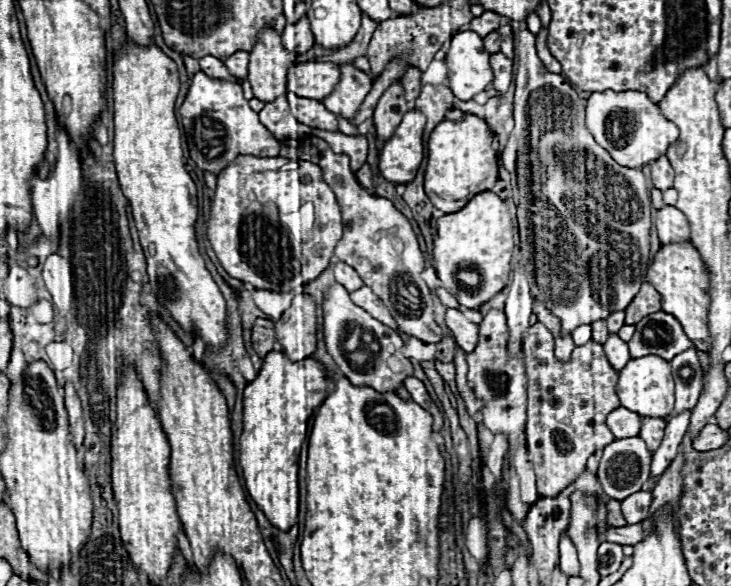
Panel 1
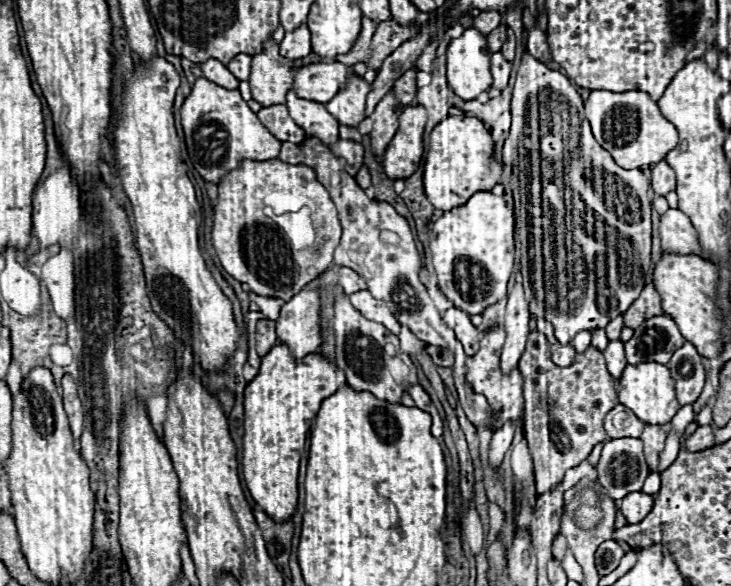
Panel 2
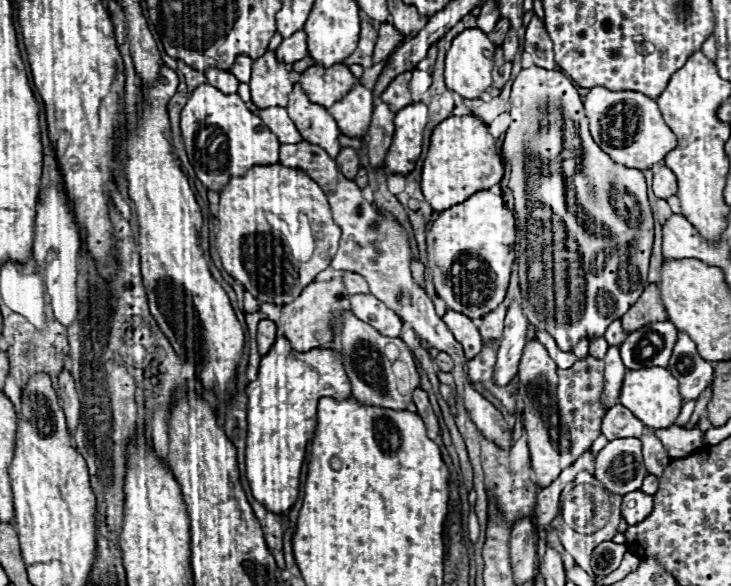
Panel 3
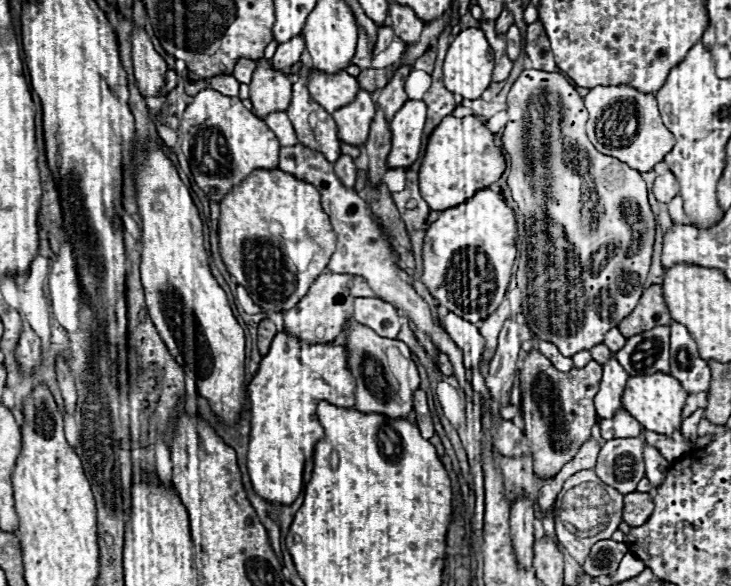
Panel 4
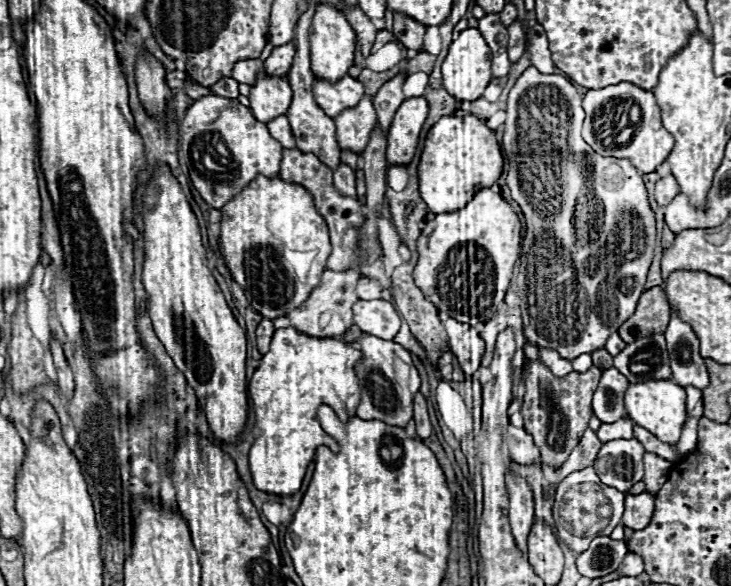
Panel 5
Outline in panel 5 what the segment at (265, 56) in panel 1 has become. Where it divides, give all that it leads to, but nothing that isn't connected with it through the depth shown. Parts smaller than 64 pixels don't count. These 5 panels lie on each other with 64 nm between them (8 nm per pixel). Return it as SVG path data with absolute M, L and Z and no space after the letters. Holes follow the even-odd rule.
M258 76L250 90L250 110L258 122L270 122L274 116L282 116L292 102L290 84L280 76Z

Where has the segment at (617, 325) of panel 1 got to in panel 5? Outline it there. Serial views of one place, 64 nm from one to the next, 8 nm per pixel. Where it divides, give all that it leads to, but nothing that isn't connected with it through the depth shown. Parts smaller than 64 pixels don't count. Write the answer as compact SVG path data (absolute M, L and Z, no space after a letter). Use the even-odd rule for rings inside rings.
M614 332L610 338L608 338L608 342L606 342L606 346L604 346L612 356L616 356L618 352L622 352L622 348L626 348L626 342L618 336L618 332Z

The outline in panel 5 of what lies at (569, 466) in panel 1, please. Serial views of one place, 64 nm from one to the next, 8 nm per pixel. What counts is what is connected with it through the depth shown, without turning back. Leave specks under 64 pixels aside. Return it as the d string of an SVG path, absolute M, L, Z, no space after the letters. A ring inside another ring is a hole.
M530 362L526 366L526 394L522 404L524 430L534 438L534 444L540 448L542 464L546 466L562 466L570 456L590 420L590 402L592 394L598 388L598 380L602 370L592 366L588 372L570 372L564 378L552 376L552 372L542 362Z

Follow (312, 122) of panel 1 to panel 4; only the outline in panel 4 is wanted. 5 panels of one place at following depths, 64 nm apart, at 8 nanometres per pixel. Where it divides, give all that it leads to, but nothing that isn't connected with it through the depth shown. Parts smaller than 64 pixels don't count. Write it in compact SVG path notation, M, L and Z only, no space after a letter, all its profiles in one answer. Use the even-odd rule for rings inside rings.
M306 52L302 54L302 60L300 60L300 62L302 62L304 66L302 66L298 72L294 72L294 76L296 76L298 80L292 84L292 102L290 102L288 110L286 110L286 114L288 114L288 118L290 118L290 122L292 122L294 130L296 130L298 142L300 142L302 146L306 146L306 148L314 148L314 150L322 152L322 154L326 156L326 160L328 160L330 164L334 164L334 162L338 160L338 156L340 156L340 140L338 140L338 136L336 136L336 122L332 120L332 116L330 116L318 102L314 102L314 100L310 98L308 78L310 78L312 68L308 66L308 54L306 54Z

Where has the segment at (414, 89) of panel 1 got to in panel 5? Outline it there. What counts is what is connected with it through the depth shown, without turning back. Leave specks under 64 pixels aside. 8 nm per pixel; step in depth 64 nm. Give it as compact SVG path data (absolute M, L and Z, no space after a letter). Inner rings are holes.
M398 74L392 80L388 80L372 98L374 102L374 110L378 114L378 124L382 128L382 132L386 134L390 128L390 122L398 110L398 106L404 102L404 94L402 94L402 84L404 84L406 76Z

